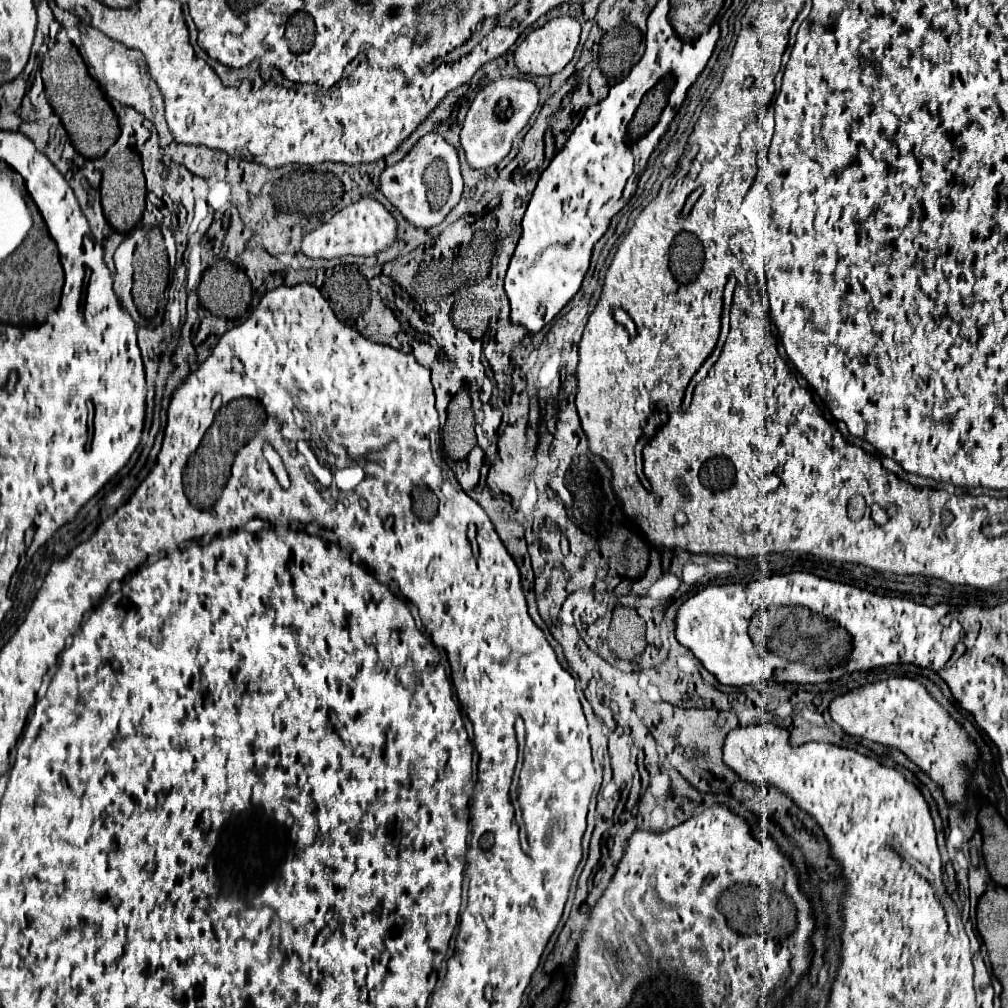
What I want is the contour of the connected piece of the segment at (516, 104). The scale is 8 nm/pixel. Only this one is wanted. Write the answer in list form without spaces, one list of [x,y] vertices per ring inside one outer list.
[[[500,77],[478,91],[466,113],[466,121],[460,133],[460,143],[464,147],[470,167],[474,169],[492,167],[510,153],[514,137],[526,127],[526,123],[530,121],[532,113],[538,107],[538,95],[540,93],[534,81],[514,77]]]

